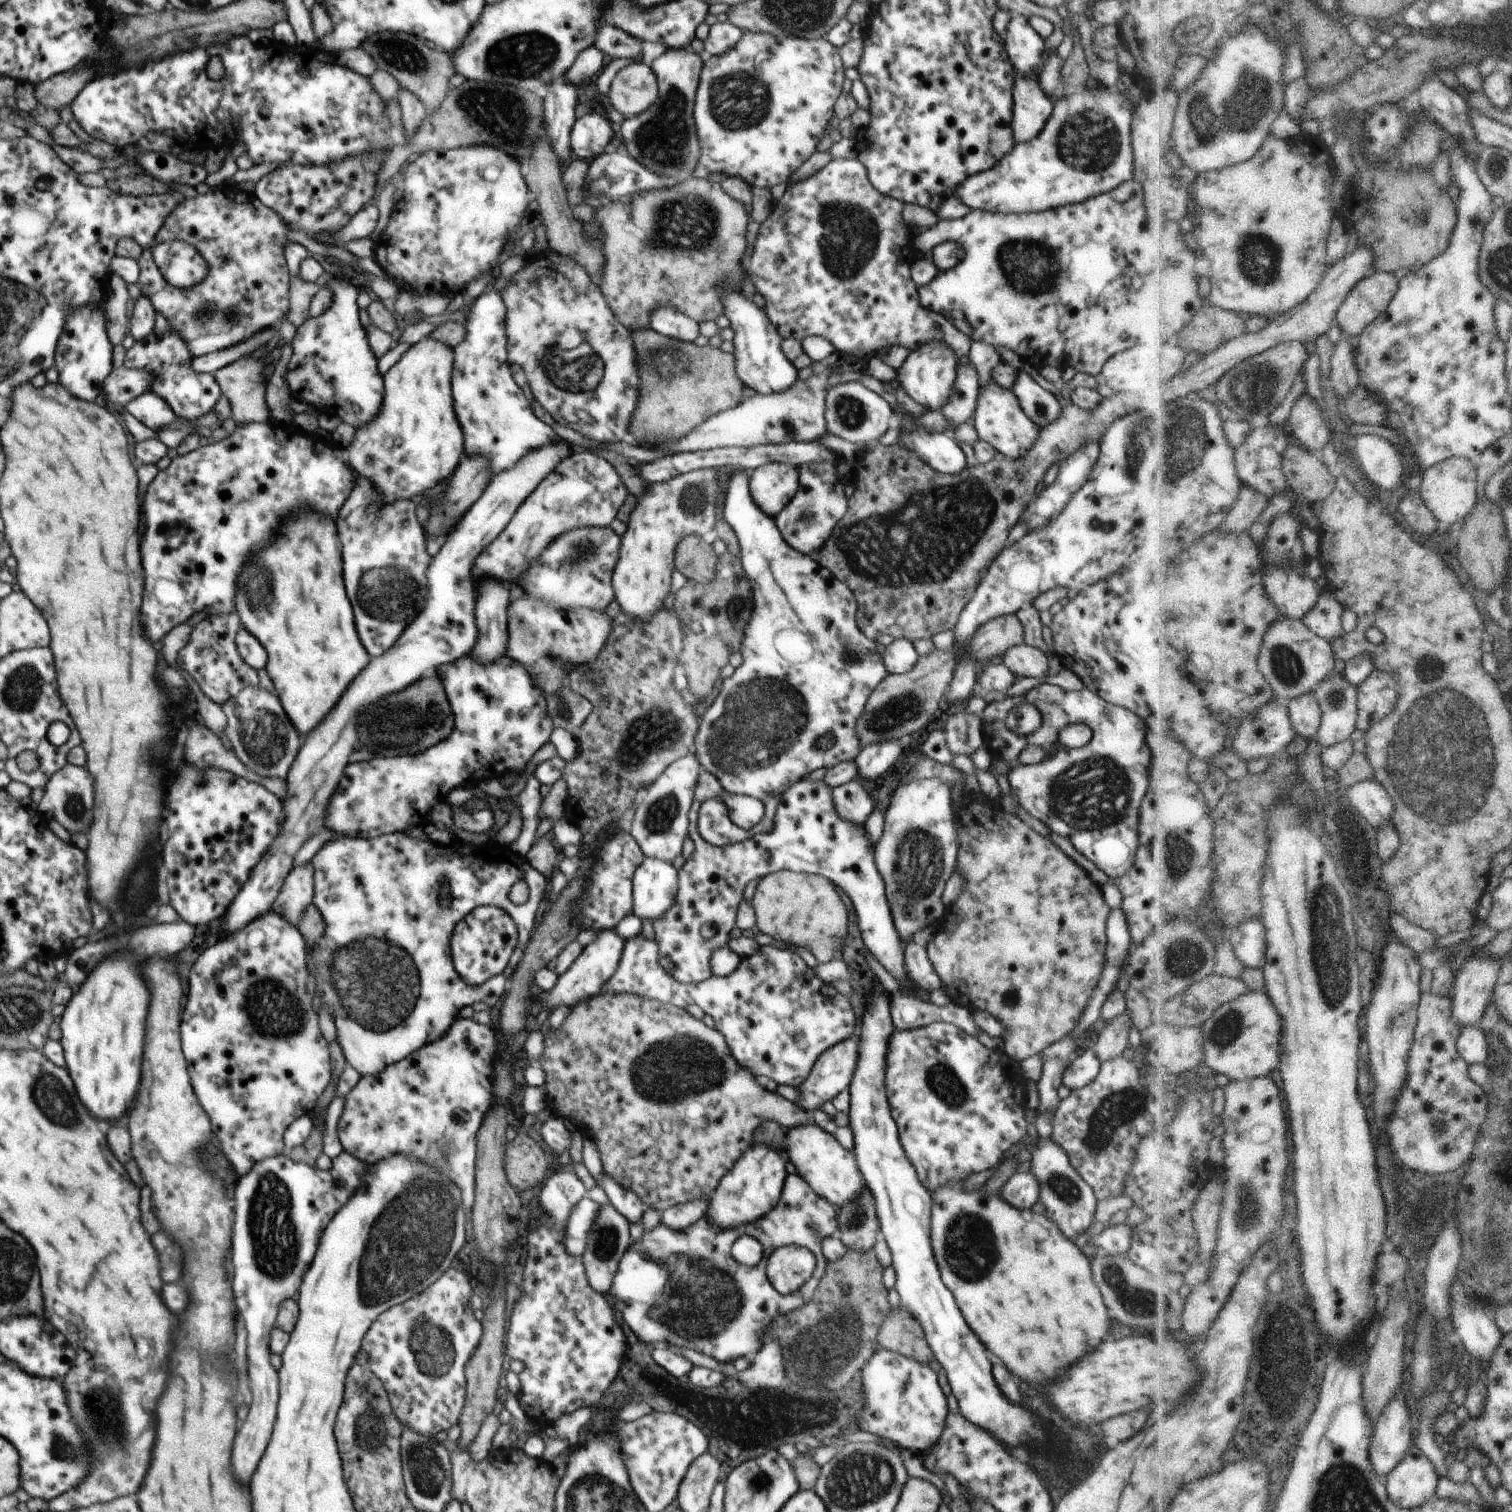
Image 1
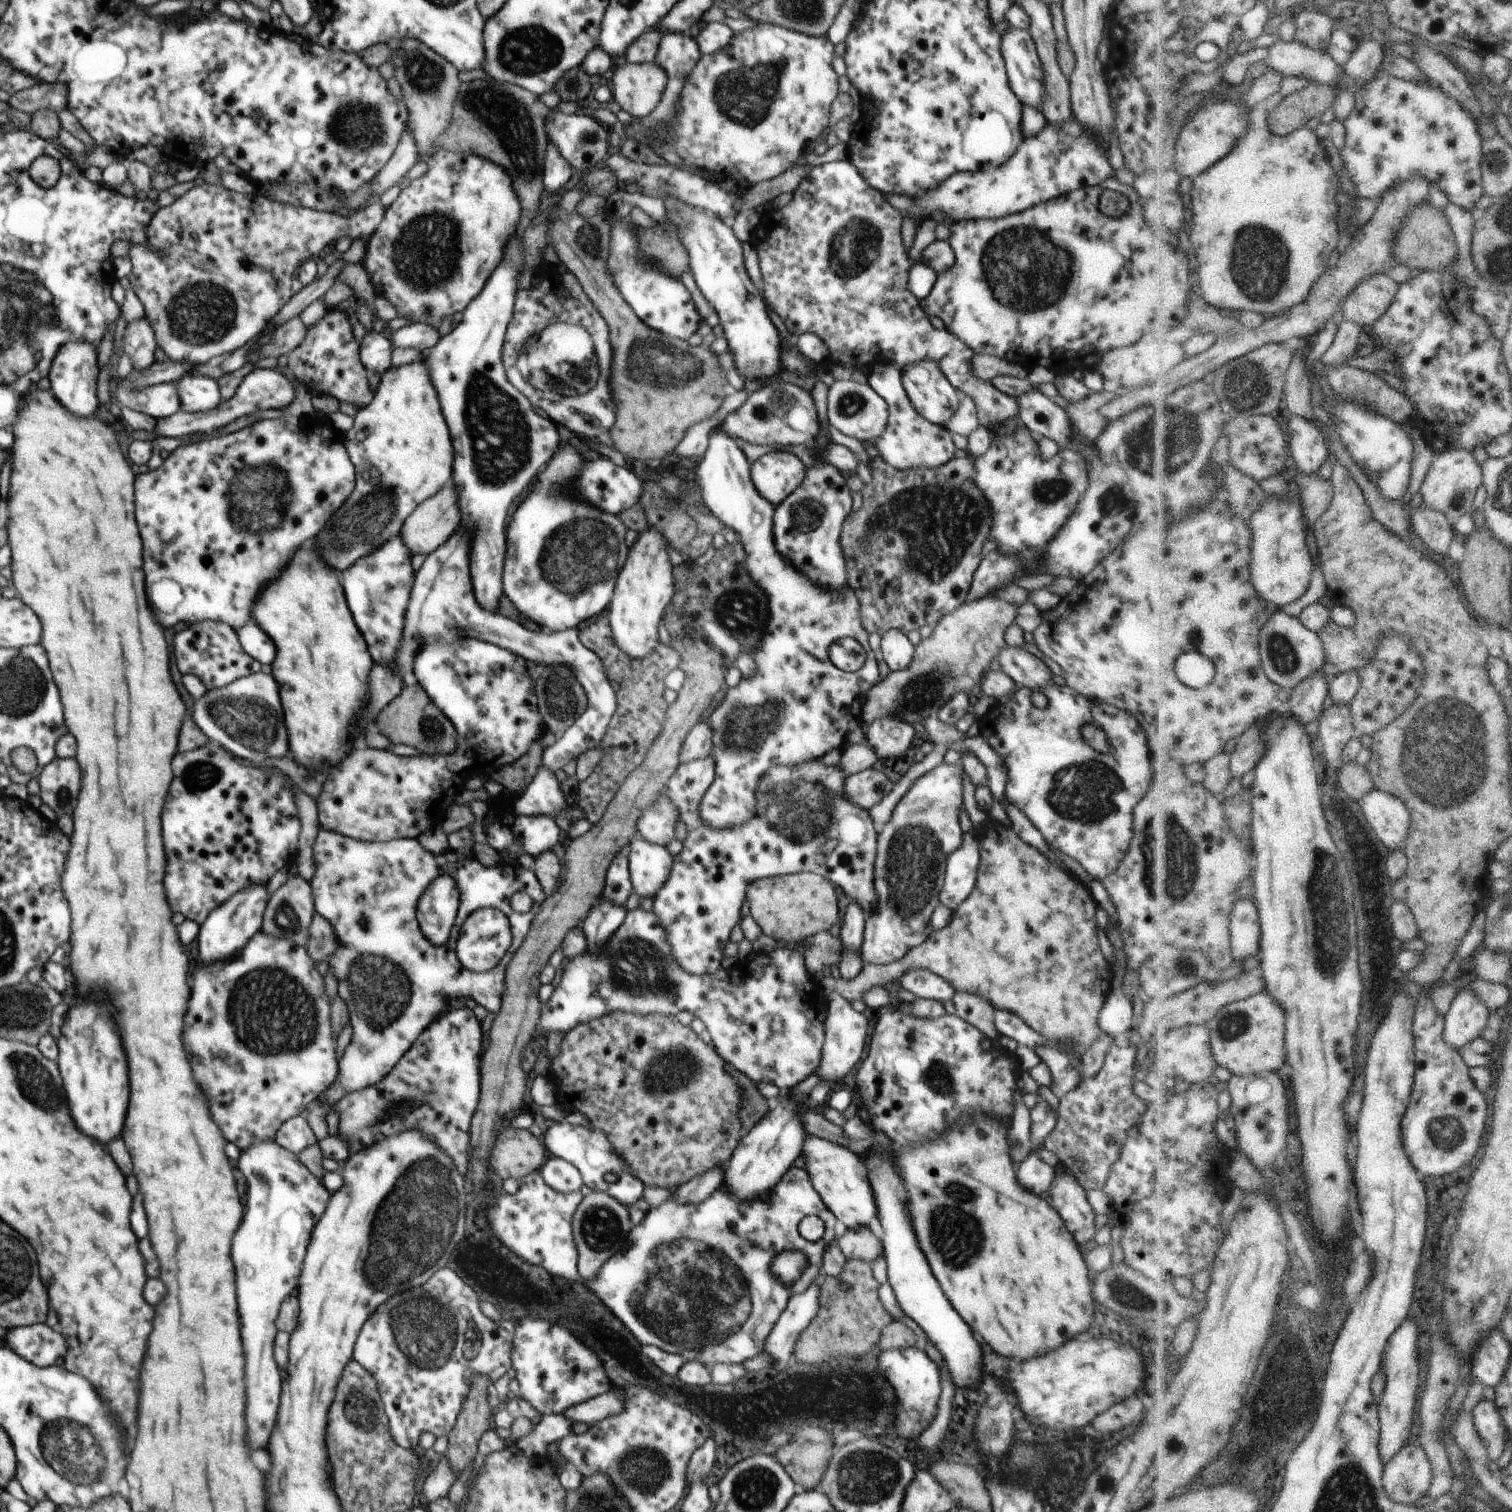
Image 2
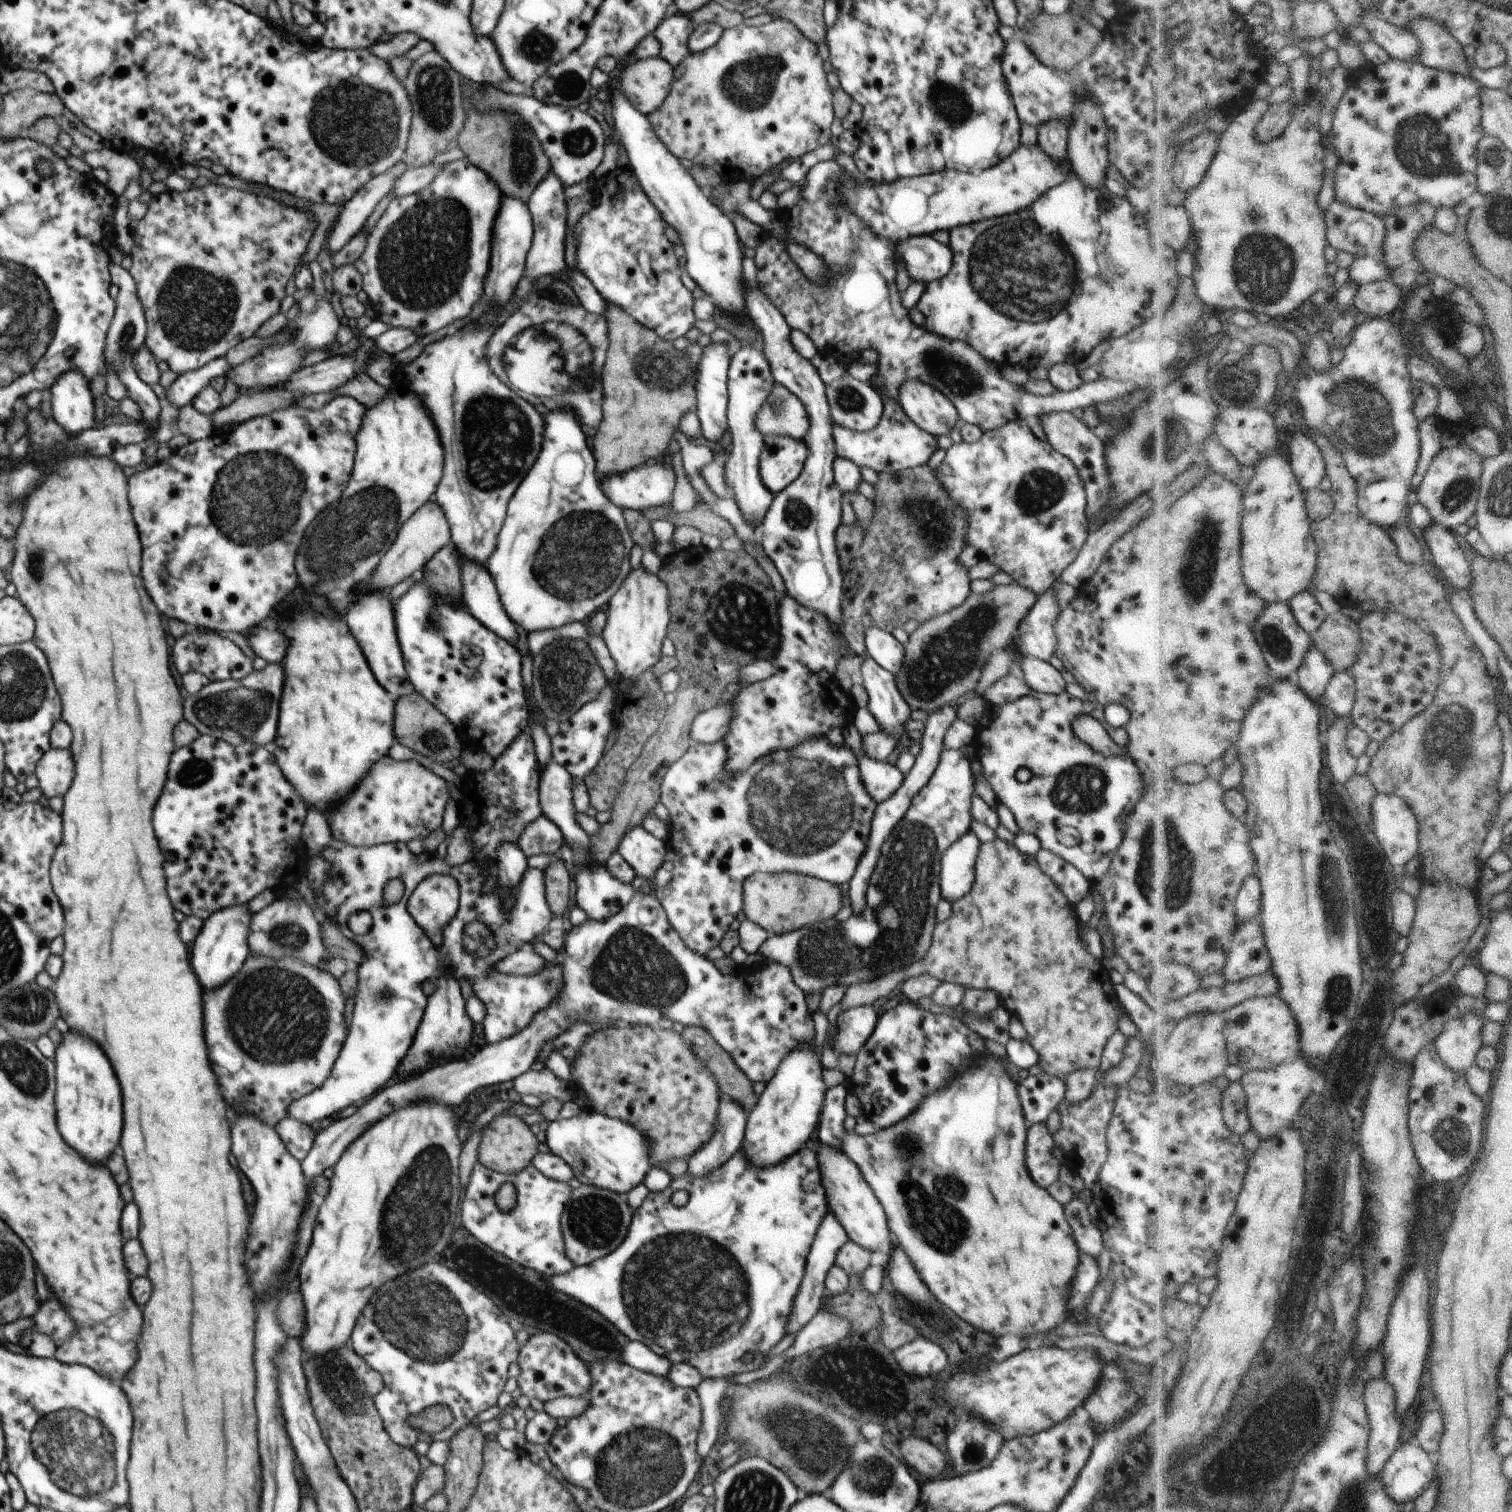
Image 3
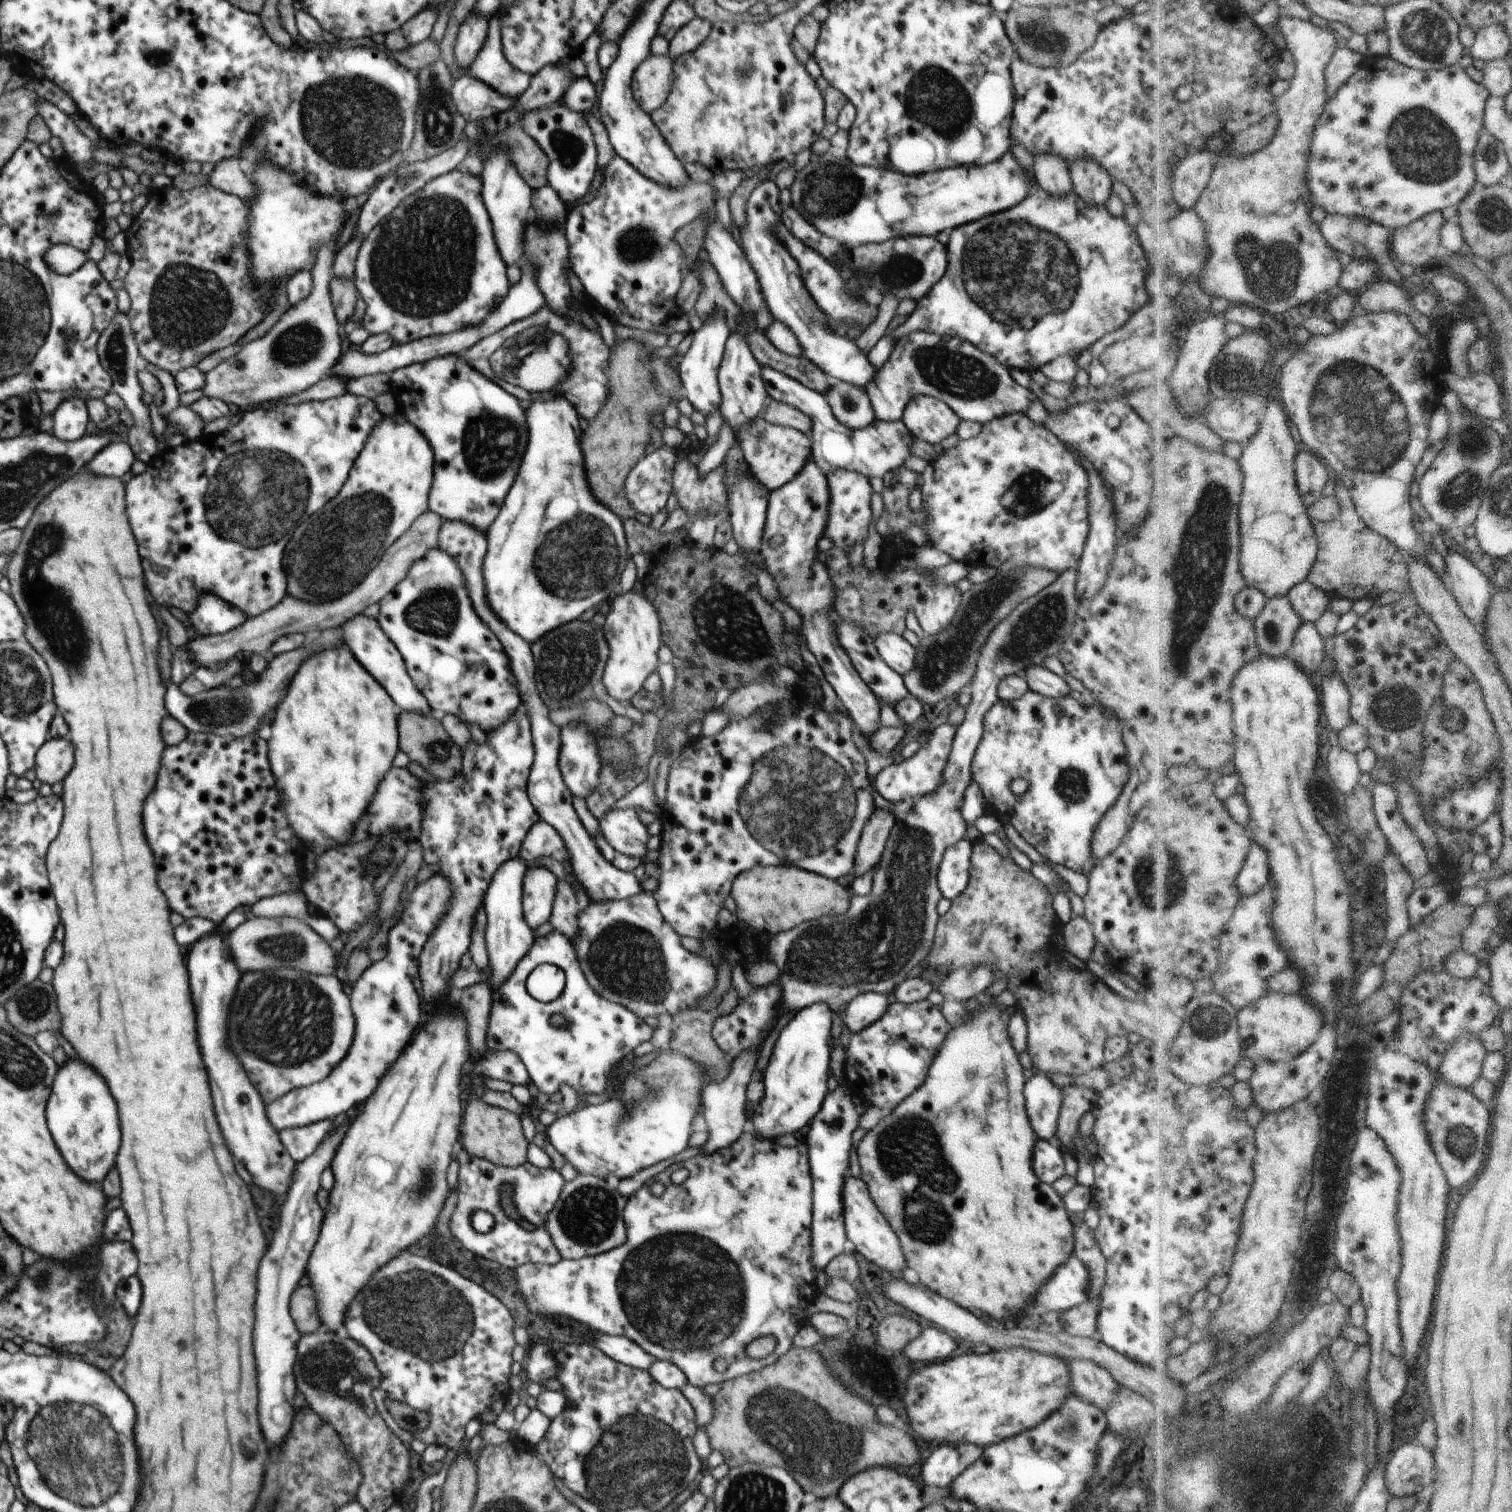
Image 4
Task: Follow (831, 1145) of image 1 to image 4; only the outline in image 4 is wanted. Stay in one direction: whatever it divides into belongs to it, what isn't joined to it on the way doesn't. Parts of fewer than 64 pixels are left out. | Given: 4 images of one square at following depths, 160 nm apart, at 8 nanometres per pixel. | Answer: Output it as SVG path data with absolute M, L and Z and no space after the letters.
M850 1173L846 1174L842 1187L842 1202L845 1233L847 1239L854 1242L856 1251L880 1268L889 1270L894 1275L900 1275L905 1262L900 1241L886 1217L878 1210L870 1196L867 1184L861 1177L854 1177Z

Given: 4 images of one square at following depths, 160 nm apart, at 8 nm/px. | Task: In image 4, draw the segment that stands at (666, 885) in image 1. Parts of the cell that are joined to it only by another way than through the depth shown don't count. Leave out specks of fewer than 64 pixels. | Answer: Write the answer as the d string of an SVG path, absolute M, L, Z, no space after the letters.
M614 809L607 812L597 827L603 832L608 844L618 852L629 857L641 859L648 851L646 843L649 830L638 817L636 809Z

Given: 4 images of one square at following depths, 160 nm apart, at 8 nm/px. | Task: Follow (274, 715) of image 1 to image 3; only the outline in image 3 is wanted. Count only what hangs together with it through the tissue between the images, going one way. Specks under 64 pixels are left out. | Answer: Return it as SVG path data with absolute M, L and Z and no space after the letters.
M268 663L262 670L254 670L241 679L210 681L196 694L184 700L183 718L202 735L222 739L231 745L251 742L266 747L271 753L279 723L279 704L282 696L282 666Z

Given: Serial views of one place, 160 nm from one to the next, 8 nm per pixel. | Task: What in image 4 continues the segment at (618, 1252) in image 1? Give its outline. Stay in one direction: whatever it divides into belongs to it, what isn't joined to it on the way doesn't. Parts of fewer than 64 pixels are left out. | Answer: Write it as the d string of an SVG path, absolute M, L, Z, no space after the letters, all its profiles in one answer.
M579 1174L572 1181L566 1181L554 1208L550 1211L545 1222L546 1230L550 1233L553 1243L559 1250L562 1259L578 1260L590 1255L607 1253L613 1248L624 1244L627 1239L623 1210L627 1197L622 1196L617 1190L610 1190L606 1180L594 1175Z

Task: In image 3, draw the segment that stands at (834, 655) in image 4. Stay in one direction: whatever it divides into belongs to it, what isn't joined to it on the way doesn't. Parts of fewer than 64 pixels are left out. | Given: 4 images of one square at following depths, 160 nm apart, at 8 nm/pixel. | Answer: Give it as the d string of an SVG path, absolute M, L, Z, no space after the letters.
M745 281L745 305L747 308L746 316L750 318L751 322L753 323L753 325L760 334L758 346L760 347L760 350L764 353L764 356L766 357L766 360L770 365L774 382L782 384L782 386L785 386L791 393L794 393L802 401L802 404L806 407L808 416L810 417L810 428L808 429L806 436L803 438L803 441L805 442L805 445L807 446L808 449L804 468L802 469L801 475L794 482L792 482L792 484L789 484L788 487L786 487L784 490L781 490L778 494L774 494L772 504L769 506L769 509L767 510L767 513L763 518L763 522L760 524L760 527L758 529L759 537L762 539L761 545L762 548L764 549L764 552L771 558L772 562L775 564L778 572L780 573L780 576L783 578L786 587L786 594L792 595L793 597L796 596L796 598L798 598L797 601L800 604L803 604L804 608L808 608L808 610L812 610L816 612L816 614L826 617L833 624L833 627L835 629L838 629L840 633L840 628L842 628L843 626L842 604L843 604L844 579L843 579L843 572L841 569L841 562L837 551L836 531L837 528L841 525L840 518L842 518L842 502L845 501L846 498L839 484L835 481L835 474L833 471L833 462L835 461L837 454L835 451L835 442L833 437L834 420L830 414L829 401L826 394L827 382L824 382L822 380L822 377L818 372L818 369L815 369L815 366L812 364L812 361L805 359L801 354L798 354L798 352L795 351L795 348L793 347L791 341L791 328L788 326L786 319L781 315L781 312L768 300L768 297L762 291L759 290L758 286L757 288L750 288L747 285L746 281Z

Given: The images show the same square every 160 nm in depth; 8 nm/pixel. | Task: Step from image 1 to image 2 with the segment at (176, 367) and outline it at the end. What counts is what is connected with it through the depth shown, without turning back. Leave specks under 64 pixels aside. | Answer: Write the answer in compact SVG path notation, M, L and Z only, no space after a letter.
M188 374L176 382L181 409L189 413L209 411L220 403L220 387L214 377Z

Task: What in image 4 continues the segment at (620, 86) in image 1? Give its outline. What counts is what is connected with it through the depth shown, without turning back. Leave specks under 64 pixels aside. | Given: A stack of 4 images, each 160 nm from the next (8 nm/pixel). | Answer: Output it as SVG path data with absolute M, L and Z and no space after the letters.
M650 55L633 72L632 94L648 113L660 108L673 85L673 61L669 55Z

